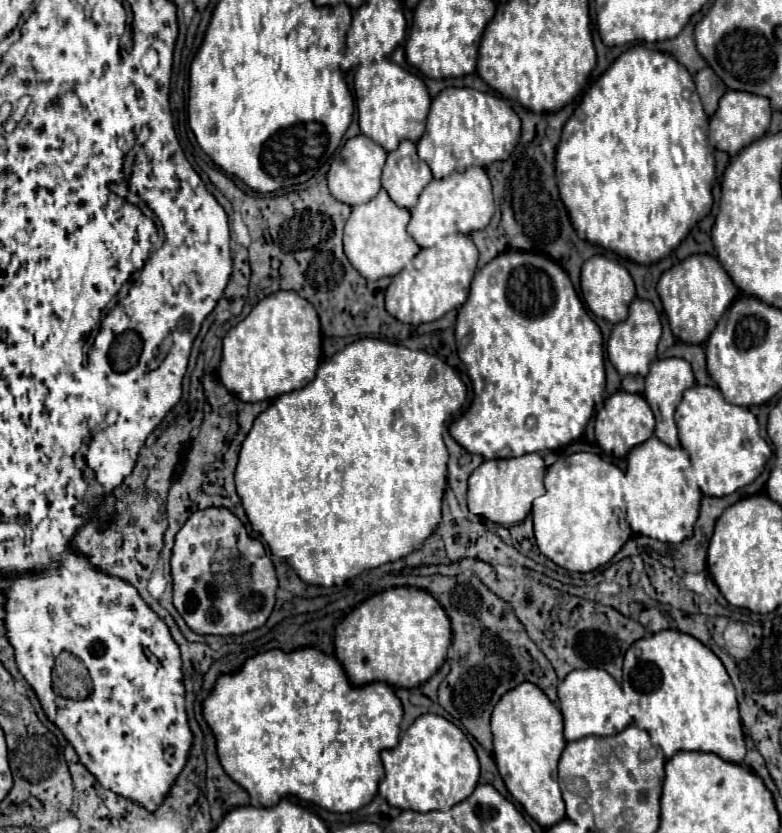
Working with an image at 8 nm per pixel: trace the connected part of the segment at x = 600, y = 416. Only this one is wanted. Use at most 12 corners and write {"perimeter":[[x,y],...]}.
{"perimeter":[[620,389],[596,413],[604,453],[626,457],[654,435],[642,395]]}

